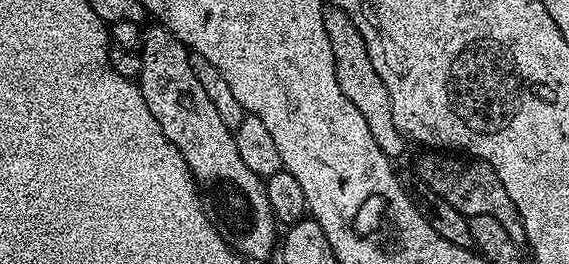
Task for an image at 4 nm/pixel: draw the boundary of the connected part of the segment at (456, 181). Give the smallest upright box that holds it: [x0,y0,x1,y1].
[417,152,525,242]

